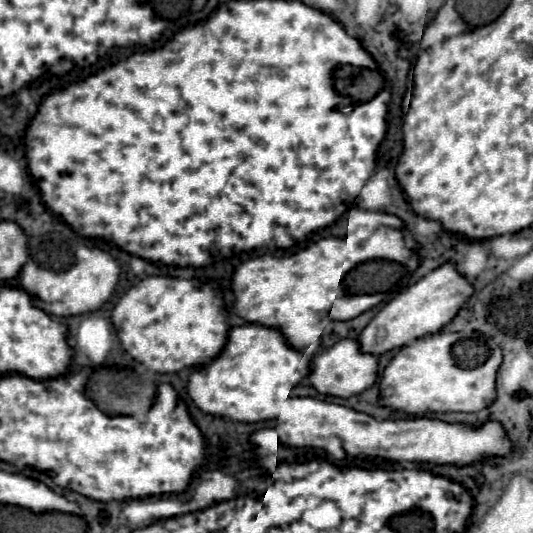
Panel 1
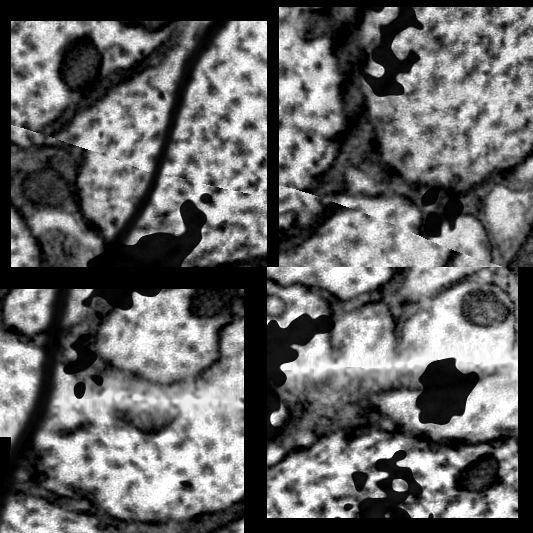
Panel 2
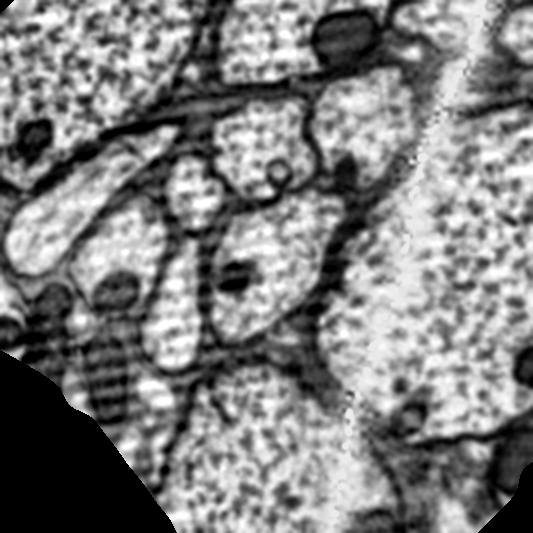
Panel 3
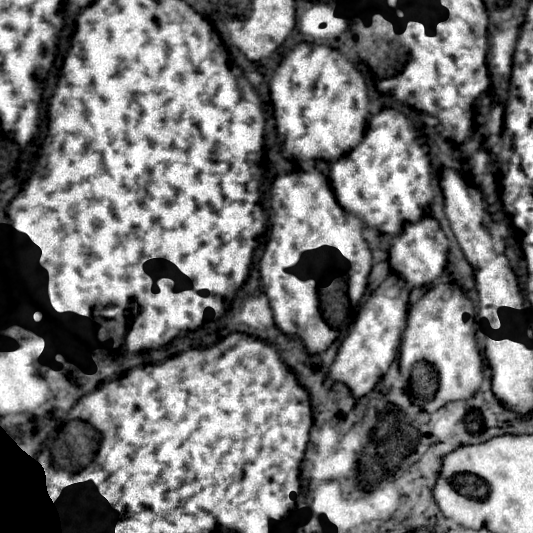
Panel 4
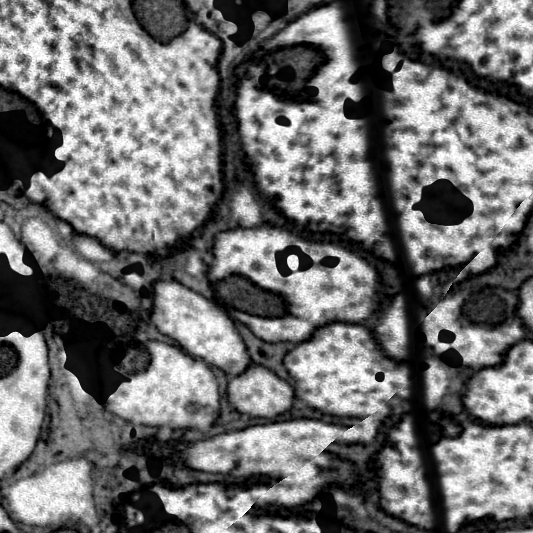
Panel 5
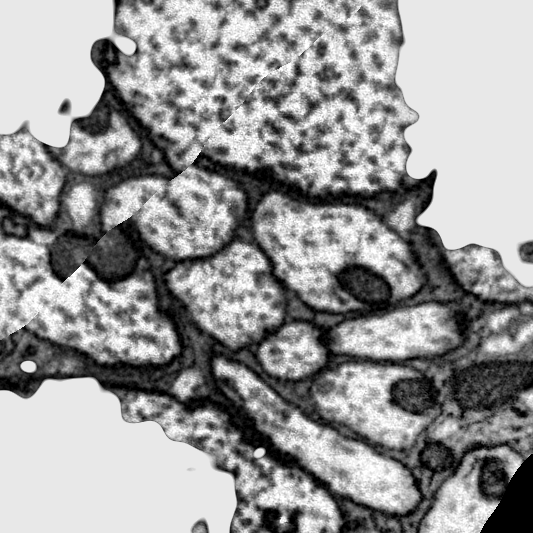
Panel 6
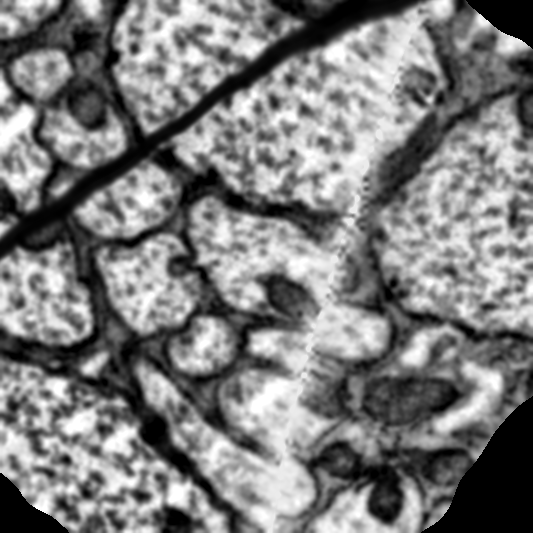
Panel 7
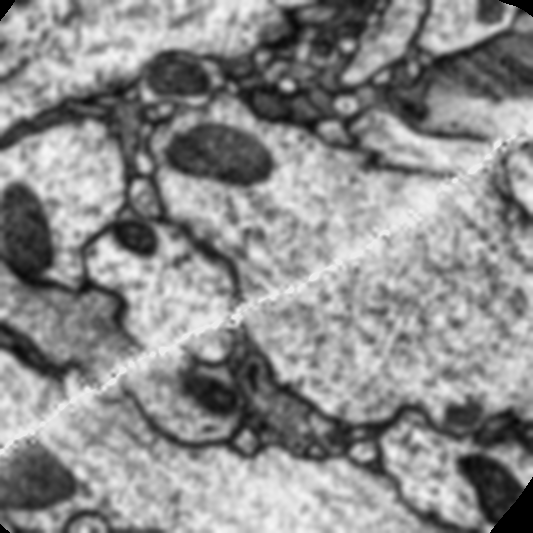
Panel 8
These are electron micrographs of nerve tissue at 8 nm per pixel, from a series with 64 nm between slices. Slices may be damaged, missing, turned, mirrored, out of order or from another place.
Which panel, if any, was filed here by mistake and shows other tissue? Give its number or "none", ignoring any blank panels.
8

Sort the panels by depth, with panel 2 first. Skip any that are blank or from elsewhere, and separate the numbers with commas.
2, 3, 7, 6, 4, 1, 5

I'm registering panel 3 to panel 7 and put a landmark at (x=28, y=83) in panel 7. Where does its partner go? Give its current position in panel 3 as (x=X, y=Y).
(x=524, y=14)

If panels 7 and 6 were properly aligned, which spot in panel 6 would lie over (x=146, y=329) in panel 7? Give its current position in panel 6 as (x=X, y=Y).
(x=240, y=344)

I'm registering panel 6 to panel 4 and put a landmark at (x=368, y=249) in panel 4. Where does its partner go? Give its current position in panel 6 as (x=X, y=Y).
(x=300, y=301)

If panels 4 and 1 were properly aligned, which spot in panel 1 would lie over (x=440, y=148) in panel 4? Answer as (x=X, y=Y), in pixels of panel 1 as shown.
(x=240, y=435)

